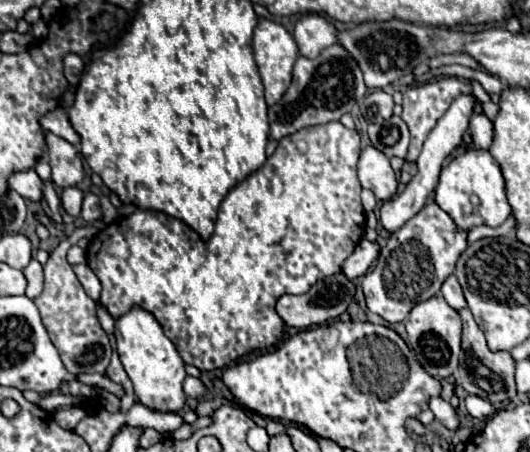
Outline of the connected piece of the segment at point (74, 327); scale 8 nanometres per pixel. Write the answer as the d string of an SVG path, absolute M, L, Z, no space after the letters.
M83 226L74 230L71 236L62 240L57 249L49 255L47 265L43 267L45 273L45 287L43 293L35 299L35 305L41 313L43 325L49 333L49 339L59 351L59 357L65 365L65 369L73 375L79 373L101 373L105 375L109 361L111 361L111 343L103 327L99 325L99 319L95 315L95 303L89 299L77 281L73 267L67 263L67 249L82 238L93 239L99 231L94 226Z

